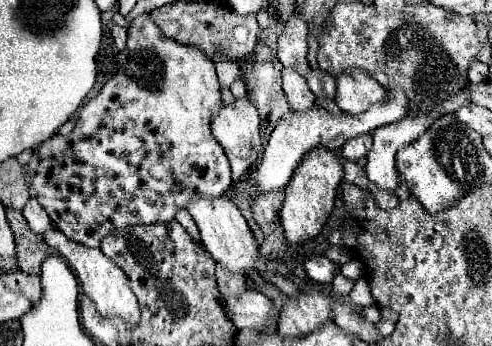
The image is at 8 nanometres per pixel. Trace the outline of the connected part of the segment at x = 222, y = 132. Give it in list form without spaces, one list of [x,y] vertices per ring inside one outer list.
[[[241,98],[235,100],[231,104],[225,104],[211,120],[211,132],[213,138],[223,146],[229,162],[231,162],[231,170],[233,170],[233,180],[237,182],[257,160],[259,156],[259,114],[257,108],[249,102],[249,98]]]

